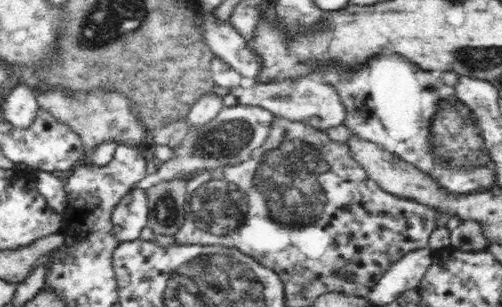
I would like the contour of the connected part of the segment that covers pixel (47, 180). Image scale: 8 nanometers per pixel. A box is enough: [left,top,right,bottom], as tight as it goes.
[35,170,70,214]

